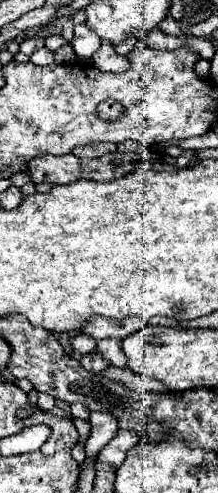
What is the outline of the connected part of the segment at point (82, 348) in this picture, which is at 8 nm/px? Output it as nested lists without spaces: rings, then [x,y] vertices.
[[[76,335],[76,337],[70,341],[70,345],[72,345],[74,351],[86,355],[86,353],[90,353],[90,349],[96,347],[96,341],[94,341],[92,337],[86,337],[86,335]]]

